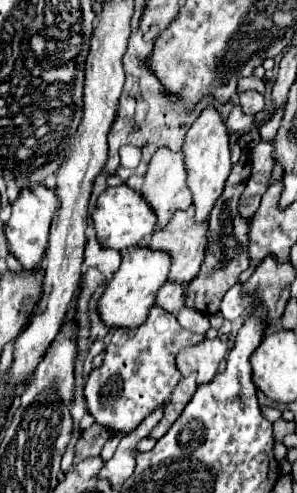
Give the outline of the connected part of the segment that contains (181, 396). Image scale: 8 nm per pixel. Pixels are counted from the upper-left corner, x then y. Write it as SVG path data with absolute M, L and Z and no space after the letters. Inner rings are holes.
M188 376L188 378L182 378L182 380L178 382L178 386L174 388L174 392L172 392L172 396L170 396L166 408L164 408L164 418L162 418L160 424L150 432L150 436L152 436L154 440L160 440L160 438L168 432L168 428L176 422L176 418L182 414L182 410L186 408L186 404L192 400L196 388L198 388L196 376Z

